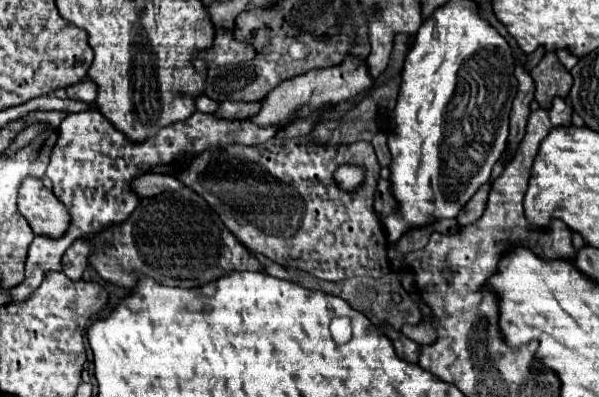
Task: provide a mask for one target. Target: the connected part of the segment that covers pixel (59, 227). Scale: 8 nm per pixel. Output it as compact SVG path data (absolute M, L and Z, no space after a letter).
M26 178L18 194L18 210L26 220L36 220L34 234L46 238L62 238L70 226L70 212L62 206L52 190L44 188L42 180Z

